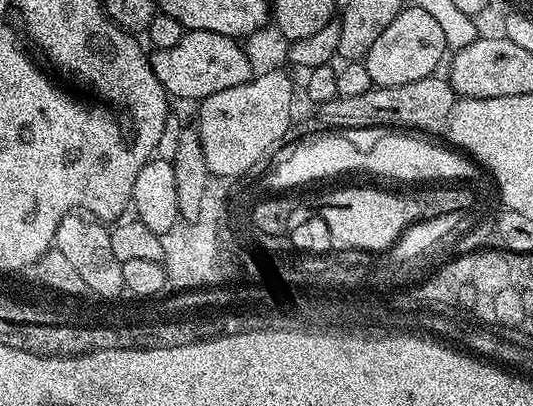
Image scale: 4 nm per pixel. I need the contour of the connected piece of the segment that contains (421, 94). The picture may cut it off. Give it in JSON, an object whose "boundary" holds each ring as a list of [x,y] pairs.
{"boundary":[[[434,75],[403,83],[399,87],[382,85],[363,91],[363,95],[343,95],[316,106],[317,117],[330,130],[377,127],[389,131],[416,131],[421,135],[445,135],[455,100],[453,88],[444,76]]]}

